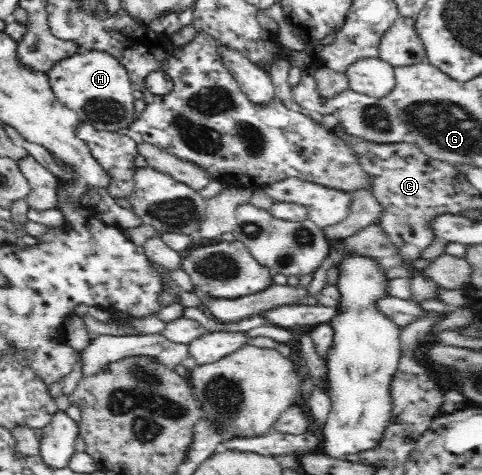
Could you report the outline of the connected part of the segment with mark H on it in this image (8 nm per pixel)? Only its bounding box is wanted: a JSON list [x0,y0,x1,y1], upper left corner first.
[45,50,138,132]

